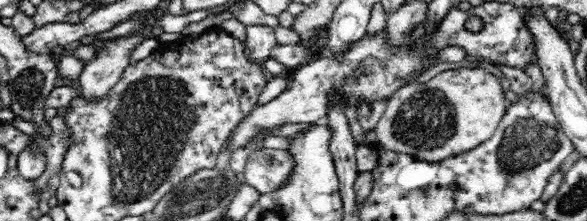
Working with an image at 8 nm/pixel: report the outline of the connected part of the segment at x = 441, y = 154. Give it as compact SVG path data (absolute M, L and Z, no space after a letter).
M459 66L442 71L428 82L408 84L385 103L385 110L375 128L378 147L384 152L409 154L420 162L442 162L478 149L495 136L509 105L504 98L501 82L494 75L478 67Z

